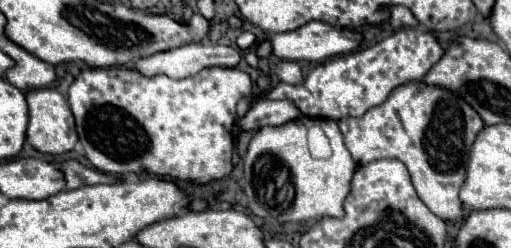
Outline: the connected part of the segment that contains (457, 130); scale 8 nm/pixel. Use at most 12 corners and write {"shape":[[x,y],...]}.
{"shape":[[396,87],[338,121],[358,165],[398,159],[424,205],[462,221],[484,121],[458,95]]}

